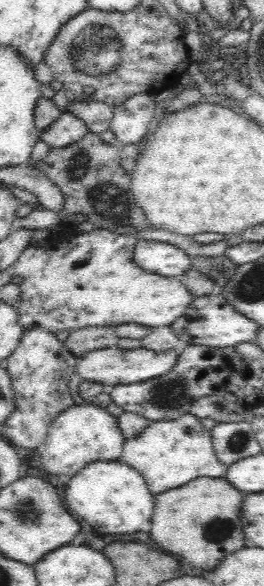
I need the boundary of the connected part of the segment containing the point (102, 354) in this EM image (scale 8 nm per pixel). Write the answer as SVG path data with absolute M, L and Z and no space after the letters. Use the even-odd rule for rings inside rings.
M114 346L84 353L78 358L75 371L83 381L98 383L112 389L117 385L131 385L161 377L161 374L167 373L175 365L176 359L175 350L154 352L141 347L123 350Z

